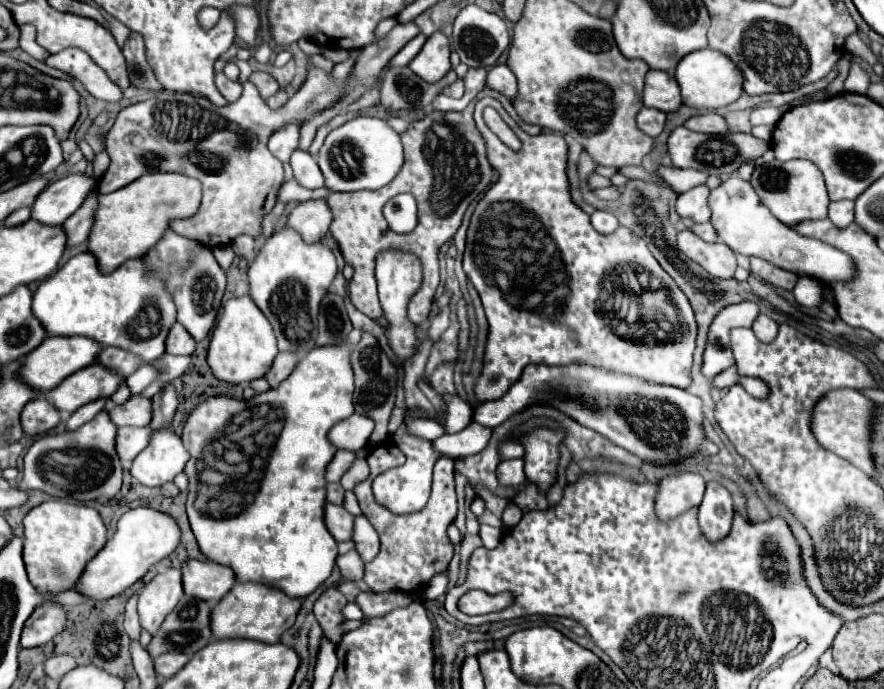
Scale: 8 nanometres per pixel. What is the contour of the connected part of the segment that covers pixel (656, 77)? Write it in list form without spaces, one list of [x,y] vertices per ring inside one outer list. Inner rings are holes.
[[[649,70],[645,78],[643,104],[649,108],[657,108],[661,112],[679,110],[683,102],[681,102],[681,92],[675,76],[663,70]]]

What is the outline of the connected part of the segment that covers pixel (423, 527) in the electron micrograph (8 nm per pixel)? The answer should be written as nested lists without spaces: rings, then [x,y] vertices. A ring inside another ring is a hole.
[[[381,444],[373,448],[367,456],[367,464],[371,468],[371,474],[367,480],[363,480],[359,486],[355,486],[355,496],[359,500],[359,506],[367,520],[373,524],[381,538],[381,550],[365,568],[365,584],[373,592],[405,592],[405,594],[417,594],[421,592],[427,582],[441,572],[447,572],[449,562],[453,558],[453,544],[447,536],[447,528],[457,516],[457,498],[455,498],[455,484],[453,484],[453,460],[443,456],[435,464],[435,476],[433,476],[433,492],[427,506],[413,514],[393,514],[381,504],[373,504],[373,492],[369,490],[369,480],[373,480],[373,474],[381,474],[383,470],[397,468],[406,461],[406,457],[393,444]]]

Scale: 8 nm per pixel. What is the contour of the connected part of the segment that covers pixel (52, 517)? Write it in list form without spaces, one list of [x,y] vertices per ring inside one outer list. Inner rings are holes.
[[[47,500],[35,506],[25,518],[25,548],[22,556],[28,578],[36,590],[63,592],[73,590],[81,578],[85,564],[105,546],[105,524],[95,508],[67,504],[63,500]]]

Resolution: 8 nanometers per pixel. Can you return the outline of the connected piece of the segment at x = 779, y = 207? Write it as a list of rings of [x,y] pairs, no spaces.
[[[779,162],[761,164],[755,168],[751,176],[751,186],[759,194],[761,202],[771,210],[771,214],[787,226],[795,226],[803,220],[817,220],[827,216],[827,190],[823,186],[823,174],[819,174],[817,166],[811,162]]]

